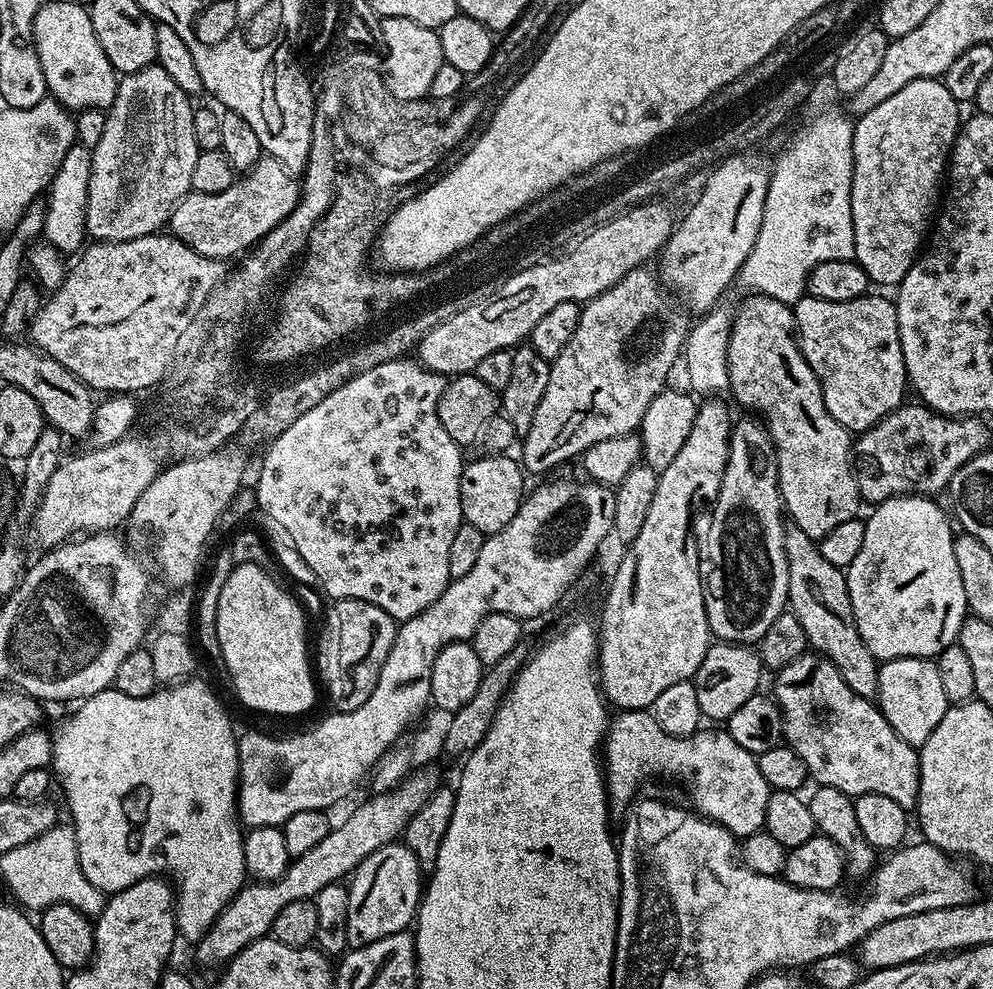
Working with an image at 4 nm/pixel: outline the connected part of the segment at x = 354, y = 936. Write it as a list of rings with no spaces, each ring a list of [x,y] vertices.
[[[403,842],[383,844],[351,873],[346,914],[348,948],[361,948],[378,938],[405,931],[415,921],[422,899],[422,869],[418,858]]]

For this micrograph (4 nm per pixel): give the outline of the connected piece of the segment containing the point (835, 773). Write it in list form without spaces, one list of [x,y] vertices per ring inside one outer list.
[[[808,650],[777,671],[774,678],[774,699],[784,717],[783,739],[796,751],[798,758],[802,758],[809,777],[817,780],[817,785],[842,790],[853,798],[862,794],[882,794],[886,798],[894,798],[894,802],[905,810],[915,809],[920,793],[919,751],[894,734],[890,722],[886,722],[879,707],[869,697],[854,694],[854,690],[846,686],[834,662]]]

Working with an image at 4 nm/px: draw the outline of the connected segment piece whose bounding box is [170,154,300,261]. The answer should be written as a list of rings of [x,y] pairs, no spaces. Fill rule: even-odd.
[[[264,154],[249,172],[243,173],[228,189],[222,190],[222,194],[202,194],[191,191],[181,198],[172,212],[170,232],[186,247],[193,248],[198,254],[211,260],[227,261],[228,256],[236,256],[239,252],[247,253],[264,236],[268,236],[275,227],[280,226],[280,223],[296,209],[296,203],[299,200],[300,184],[297,177],[290,175],[286,166],[282,166],[282,162]]]

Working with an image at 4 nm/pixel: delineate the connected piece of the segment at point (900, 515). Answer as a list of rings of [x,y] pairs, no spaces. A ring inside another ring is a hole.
[[[891,496],[888,500],[879,501],[873,507],[876,509],[864,520],[866,538],[862,542],[862,550],[858,550],[858,558],[854,558],[854,562],[850,562],[850,566],[846,569],[846,575],[858,634],[862,634],[862,642],[866,642],[866,650],[870,650],[870,654],[874,654],[877,661],[897,660],[898,658],[935,658],[940,655],[942,650],[946,650],[946,646],[959,641],[962,626],[970,615],[966,586],[962,586],[962,574],[958,574],[958,558],[954,558],[954,542],[956,541],[954,531],[952,532],[954,524],[949,513],[947,511],[944,513],[935,504],[936,502],[930,496]]]

